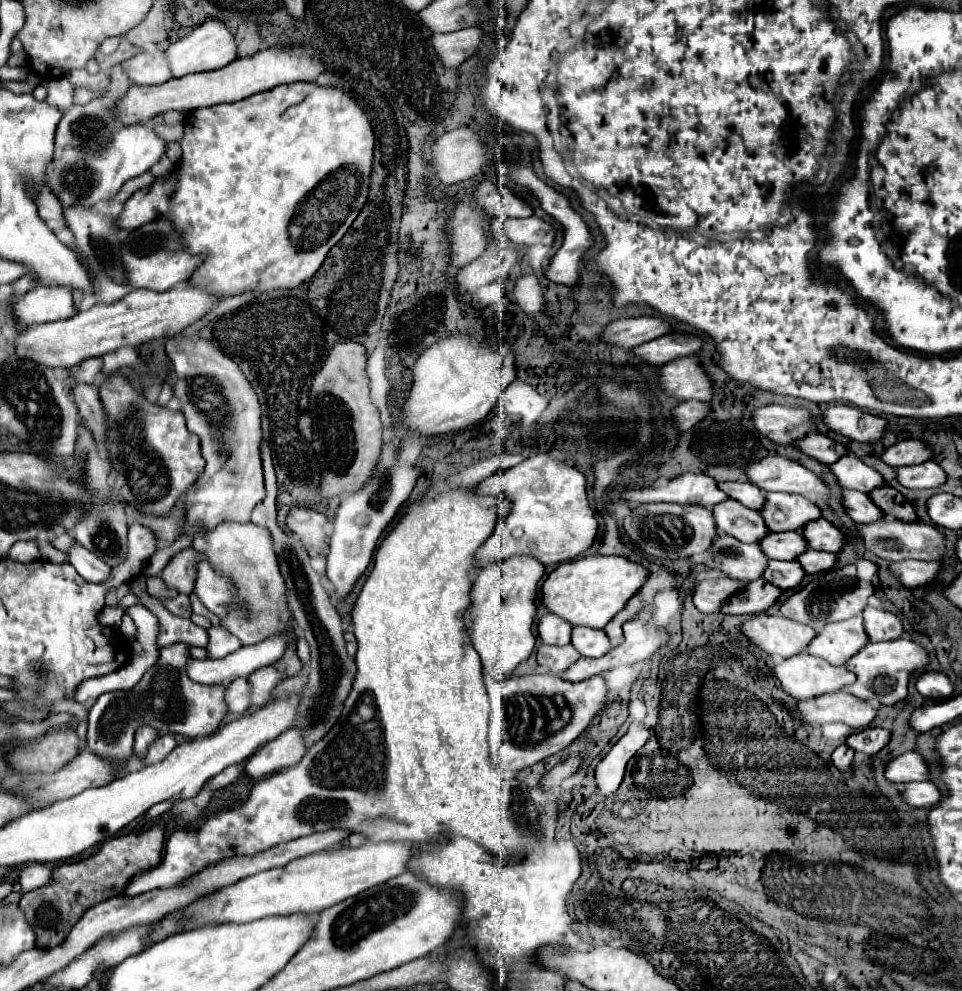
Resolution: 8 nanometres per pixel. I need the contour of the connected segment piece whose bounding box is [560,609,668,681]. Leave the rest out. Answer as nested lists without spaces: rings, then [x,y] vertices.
[[[640,611],[632,621],[626,621],[624,623],[624,641],[614,647],[612,651],[608,651],[606,655],[598,657],[598,659],[578,659],[570,669],[568,673],[562,673],[560,677],[566,679],[566,681],[584,681],[592,675],[598,675],[598,673],[604,673],[608,669],[614,669],[614,667],[620,667],[620,665],[632,665],[632,663],[640,663],[640,661],[646,661],[650,659],[650,655],[654,655],[666,641],[668,641],[668,631],[666,629],[658,629],[656,623],[654,623],[654,615],[648,613],[648,611]]]

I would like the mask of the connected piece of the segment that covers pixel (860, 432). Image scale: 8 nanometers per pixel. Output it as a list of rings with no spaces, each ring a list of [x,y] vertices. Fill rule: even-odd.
[[[832,405],[822,413],[824,425],[854,441],[878,441],[886,429],[886,421],[868,411],[860,411],[852,405]]]

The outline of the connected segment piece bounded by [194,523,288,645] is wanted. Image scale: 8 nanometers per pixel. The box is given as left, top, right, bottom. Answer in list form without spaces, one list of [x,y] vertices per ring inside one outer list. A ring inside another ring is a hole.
[[[224,523],[210,533],[198,533],[194,537],[194,549],[202,553],[214,569],[230,577],[238,589],[240,603],[246,603],[242,609],[232,611],[222,619],[222,625],[236,635],[242,645],[254,645],[272,635],[284,633],[284,615],[282,611],[278,613],[278,609],[288,609],[286,585],[278,569],[278,559],[268,529],[254,523]]]

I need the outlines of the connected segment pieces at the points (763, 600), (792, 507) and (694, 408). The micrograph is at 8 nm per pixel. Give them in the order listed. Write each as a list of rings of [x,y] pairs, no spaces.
[[[756,579],[756,581],[746,583],[742,591],[728,597],[720,611],[728,615],[764,613],[768,607],[776,603],[780,595],[782,595],[782,589],[770,585],[766,579]]]
[[[764,493],[760,515],[770,531],[800,531],[802,525],[820,517],[820,509],[794,493]]]
[[[684,401],[684,403],[678,403],[672,409],[672,423],[674,423],[674,427],[680,433],[682,431],[688,431],[698,421],[702,421],[706,417],[708,409],[710,409],[710,405],[708,403],[700,403],[700,401]]]

